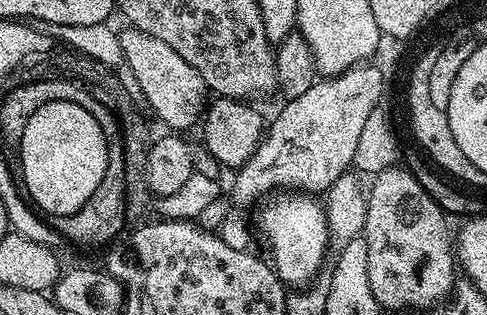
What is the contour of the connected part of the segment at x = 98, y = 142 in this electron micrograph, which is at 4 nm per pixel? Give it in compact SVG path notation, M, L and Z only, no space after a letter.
M48 102L44 107L39 107L38 111L31 116L26 131L22 134L18 150L20 150L18 173L22 178L23 188L26 190L31 204L44 215L47 213L70 215L78 211L94 194L103 176L106 175L109 156L102 127L98 125L94 115L90 115L90 112L75 103Z

